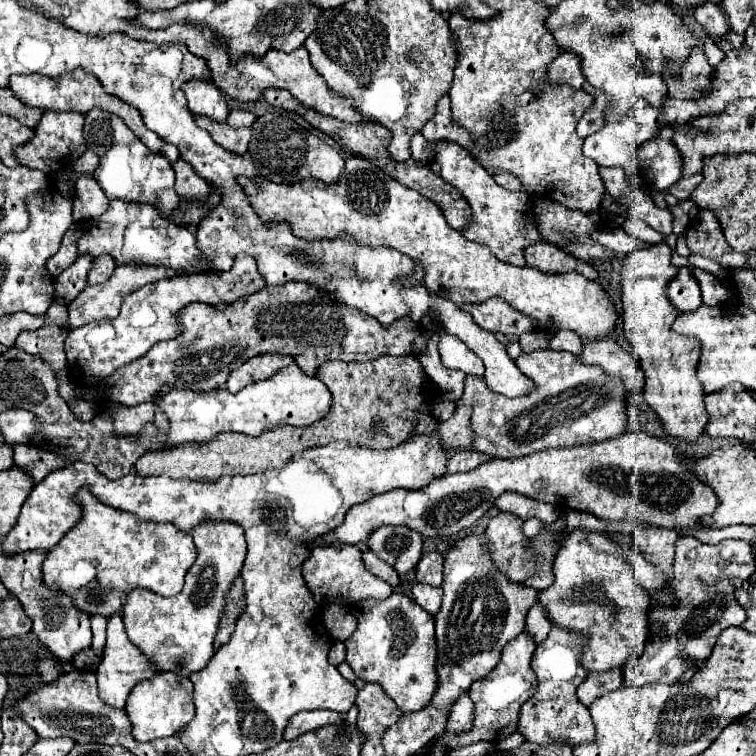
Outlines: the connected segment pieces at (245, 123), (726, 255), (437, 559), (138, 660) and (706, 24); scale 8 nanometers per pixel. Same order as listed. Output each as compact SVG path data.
M230 111L226 123L230 127L250 127L254 121L256 121L254 113L248 113L248 111Z
M700 209L700 215L686 231L686 243L692 255L714 259L726 269L748 267L752 259L752 253L738 253L726 243L722 225L712 209Z
M440 551L424 553L420 563L416 565L416 579L420 583L440 587L440 583L442 583L442 567L444 567L444 553L440 553Z
M114 615L108 619L108 643L104 649L104 661L100 661L98 669L96 669L96 677L98 677L98 691L100 691L100 699L112 707L124 707L126 705L126 697L132 691L132 687L142 681L152 677L152 673L156 673L156 669L152 669L152 663L140 655L140 651L136 649L136 645L132 645L128 641L128 635L124 631L124 623L120 615Z
M706 3L706 5L702 5L700 9L694 11L694 17L706 29L710 39L722 39L722 37L726 37L730 33L730 27L728 27L728 23L724 19L724 13L722 13L722 9L718 5Z

